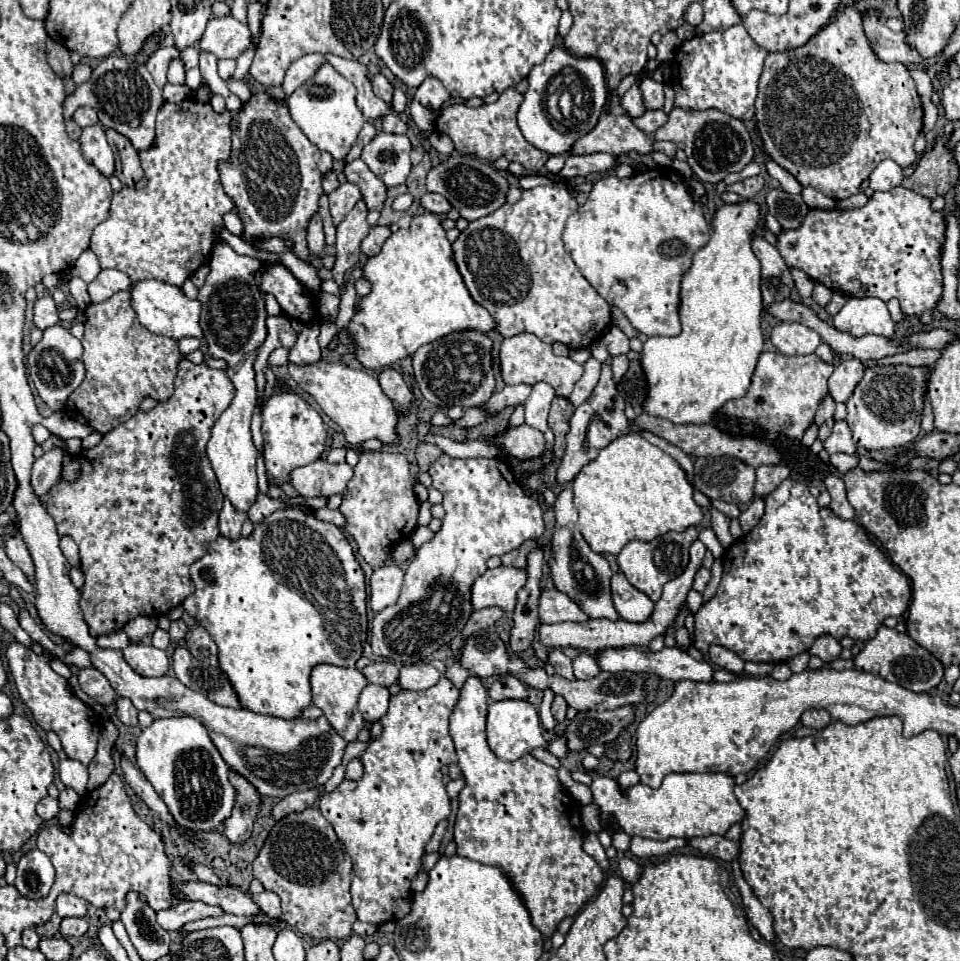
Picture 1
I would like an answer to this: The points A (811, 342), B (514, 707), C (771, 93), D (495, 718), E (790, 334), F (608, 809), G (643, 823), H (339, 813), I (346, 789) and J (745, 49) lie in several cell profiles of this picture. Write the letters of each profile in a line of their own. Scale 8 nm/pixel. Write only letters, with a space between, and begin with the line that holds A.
A E
B D
C
F G
H I
J

